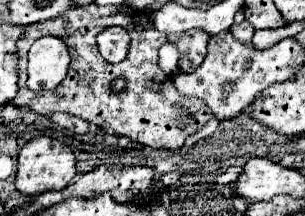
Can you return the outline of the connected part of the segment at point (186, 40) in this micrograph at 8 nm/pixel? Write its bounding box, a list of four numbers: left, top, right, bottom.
[167,31,207,73]

